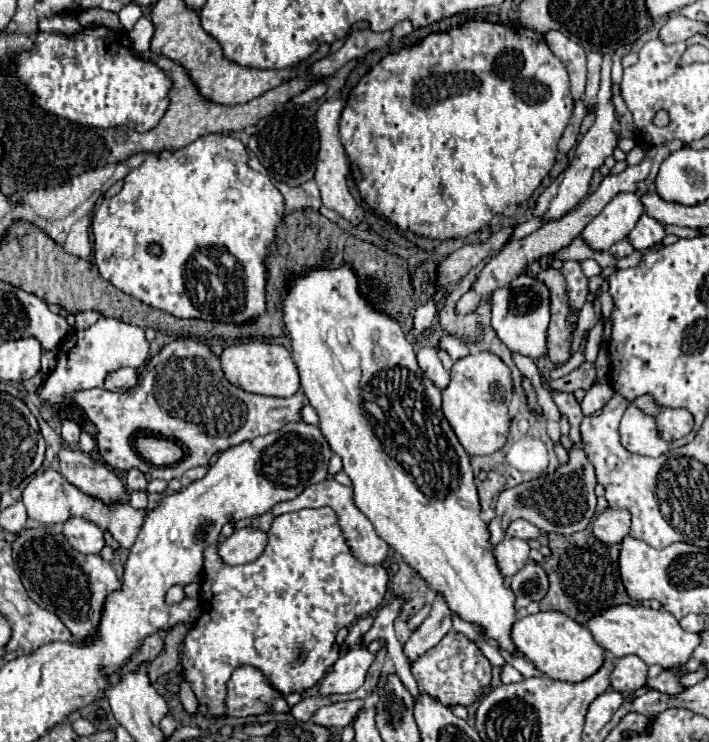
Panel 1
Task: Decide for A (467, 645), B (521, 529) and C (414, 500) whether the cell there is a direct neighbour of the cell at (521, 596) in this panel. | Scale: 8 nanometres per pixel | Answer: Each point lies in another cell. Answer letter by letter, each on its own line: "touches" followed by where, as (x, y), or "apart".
A: apart
B: apart
C: touches (514, 598)

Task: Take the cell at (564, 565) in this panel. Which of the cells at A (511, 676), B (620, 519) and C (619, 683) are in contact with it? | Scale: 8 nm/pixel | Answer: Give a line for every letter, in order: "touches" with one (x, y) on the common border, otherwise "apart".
A: apart
B: touches (602, 542)
C: apart

